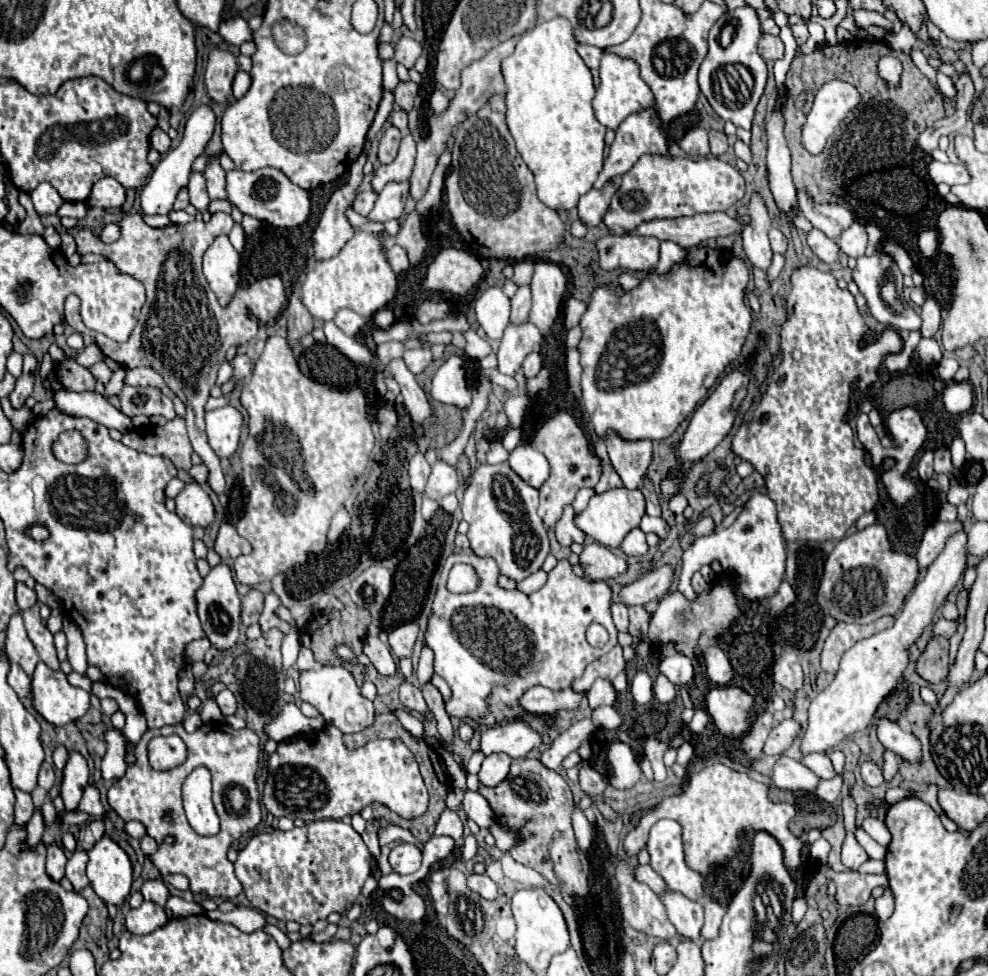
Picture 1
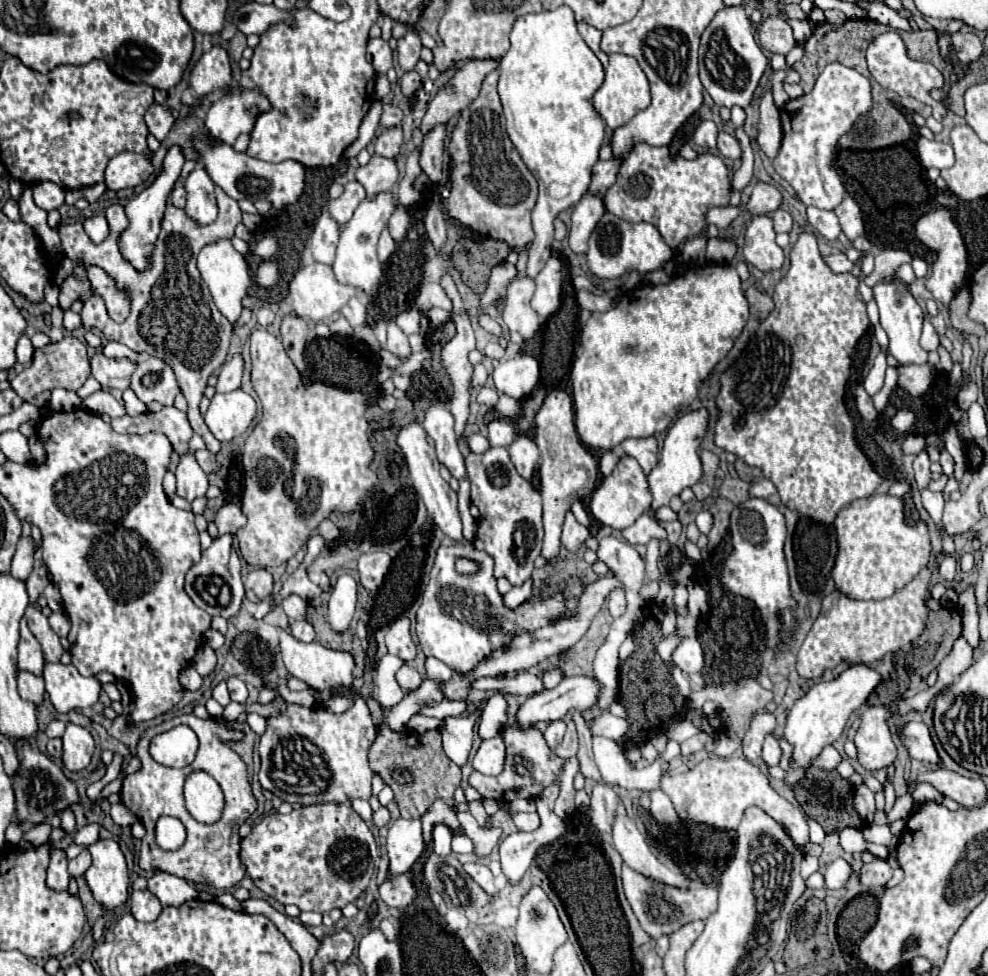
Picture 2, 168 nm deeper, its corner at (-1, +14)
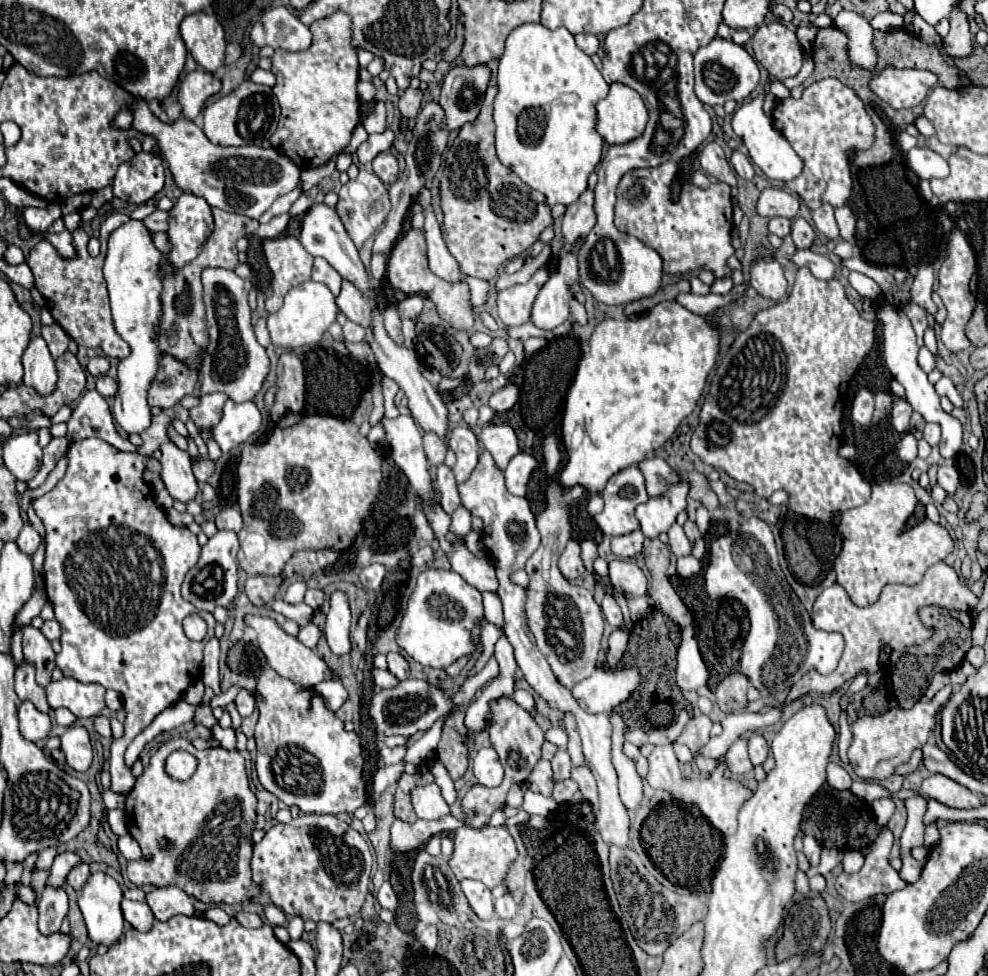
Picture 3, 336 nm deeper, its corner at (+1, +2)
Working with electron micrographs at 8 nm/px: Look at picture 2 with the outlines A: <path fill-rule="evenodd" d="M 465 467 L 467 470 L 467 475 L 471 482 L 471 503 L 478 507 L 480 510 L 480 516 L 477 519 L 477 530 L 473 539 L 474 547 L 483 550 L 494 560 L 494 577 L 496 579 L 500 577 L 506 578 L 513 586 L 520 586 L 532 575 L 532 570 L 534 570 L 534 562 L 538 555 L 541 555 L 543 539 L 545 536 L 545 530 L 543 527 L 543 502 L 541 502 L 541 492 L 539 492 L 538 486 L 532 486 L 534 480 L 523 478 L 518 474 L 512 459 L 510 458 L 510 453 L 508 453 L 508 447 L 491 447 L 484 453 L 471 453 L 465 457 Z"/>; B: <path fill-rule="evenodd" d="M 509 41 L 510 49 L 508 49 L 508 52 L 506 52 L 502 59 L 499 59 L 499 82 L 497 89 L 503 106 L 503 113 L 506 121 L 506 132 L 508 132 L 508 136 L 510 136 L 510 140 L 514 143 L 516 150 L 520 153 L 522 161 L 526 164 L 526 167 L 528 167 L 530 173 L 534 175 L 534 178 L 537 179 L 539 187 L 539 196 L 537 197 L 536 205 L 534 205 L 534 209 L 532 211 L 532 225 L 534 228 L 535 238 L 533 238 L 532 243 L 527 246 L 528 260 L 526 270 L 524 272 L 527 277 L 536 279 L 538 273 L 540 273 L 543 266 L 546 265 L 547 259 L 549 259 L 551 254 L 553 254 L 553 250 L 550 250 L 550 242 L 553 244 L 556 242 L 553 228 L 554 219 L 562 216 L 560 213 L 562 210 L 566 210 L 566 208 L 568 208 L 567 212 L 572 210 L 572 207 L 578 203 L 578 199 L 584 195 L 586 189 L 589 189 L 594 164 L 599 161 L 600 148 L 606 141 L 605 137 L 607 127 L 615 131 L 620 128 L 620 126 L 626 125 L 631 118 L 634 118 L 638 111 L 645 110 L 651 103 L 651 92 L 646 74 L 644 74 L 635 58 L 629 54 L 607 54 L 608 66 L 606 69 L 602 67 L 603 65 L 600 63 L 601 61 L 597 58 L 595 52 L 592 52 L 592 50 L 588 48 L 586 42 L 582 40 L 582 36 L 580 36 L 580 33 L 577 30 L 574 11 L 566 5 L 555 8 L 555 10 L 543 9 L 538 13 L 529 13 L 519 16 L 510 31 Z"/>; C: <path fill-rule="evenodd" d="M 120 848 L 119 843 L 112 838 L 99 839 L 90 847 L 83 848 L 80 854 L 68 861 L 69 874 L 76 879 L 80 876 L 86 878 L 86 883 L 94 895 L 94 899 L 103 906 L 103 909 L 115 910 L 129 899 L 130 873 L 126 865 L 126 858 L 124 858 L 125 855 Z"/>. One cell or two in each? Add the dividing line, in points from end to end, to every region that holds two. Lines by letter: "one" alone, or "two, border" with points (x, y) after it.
A: one
B: two, border (605, 69), (603, 80), (593, 93), (592, 104), (607, 126)
C: two, border (87, 848), (90, 855), (90, 864), (83, 875)

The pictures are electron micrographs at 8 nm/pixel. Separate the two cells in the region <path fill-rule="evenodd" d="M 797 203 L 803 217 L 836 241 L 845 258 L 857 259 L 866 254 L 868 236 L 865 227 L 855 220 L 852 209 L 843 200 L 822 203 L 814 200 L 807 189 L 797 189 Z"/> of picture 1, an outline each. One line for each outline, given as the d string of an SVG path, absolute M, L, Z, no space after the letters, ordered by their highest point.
M797 189L797 203L803 217L833 241L839 239L841 231L855 220L852 209L843 200L838 203L818 202L807 189Z
M854 220L851 226L845 228L844 231L841 231L836 243L845 258L853 257L857 259L866 254L868 236L865 231L865 227L857 220Z

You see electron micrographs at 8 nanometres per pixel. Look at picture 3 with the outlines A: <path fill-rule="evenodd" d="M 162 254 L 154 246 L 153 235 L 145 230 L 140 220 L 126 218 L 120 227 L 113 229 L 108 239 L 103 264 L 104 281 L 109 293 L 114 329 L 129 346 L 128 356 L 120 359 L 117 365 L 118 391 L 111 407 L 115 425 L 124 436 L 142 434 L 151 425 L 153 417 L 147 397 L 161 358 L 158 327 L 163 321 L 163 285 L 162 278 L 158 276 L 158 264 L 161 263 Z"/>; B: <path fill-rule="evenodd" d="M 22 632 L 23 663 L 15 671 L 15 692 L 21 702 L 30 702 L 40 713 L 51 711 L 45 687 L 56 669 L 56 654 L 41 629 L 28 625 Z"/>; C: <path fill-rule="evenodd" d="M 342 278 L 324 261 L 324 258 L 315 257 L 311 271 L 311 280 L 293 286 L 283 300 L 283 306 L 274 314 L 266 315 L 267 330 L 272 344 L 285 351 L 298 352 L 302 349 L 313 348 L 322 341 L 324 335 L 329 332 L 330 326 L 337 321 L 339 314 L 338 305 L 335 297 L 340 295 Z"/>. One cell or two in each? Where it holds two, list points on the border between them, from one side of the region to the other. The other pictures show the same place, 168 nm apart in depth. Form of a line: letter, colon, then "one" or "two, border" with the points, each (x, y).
A: one
B: two, border (23, 663), (28, 663), (32, 667), (35, 681), (44, 687)
C: two, border (311, 280), (322, 283), (334, 297)

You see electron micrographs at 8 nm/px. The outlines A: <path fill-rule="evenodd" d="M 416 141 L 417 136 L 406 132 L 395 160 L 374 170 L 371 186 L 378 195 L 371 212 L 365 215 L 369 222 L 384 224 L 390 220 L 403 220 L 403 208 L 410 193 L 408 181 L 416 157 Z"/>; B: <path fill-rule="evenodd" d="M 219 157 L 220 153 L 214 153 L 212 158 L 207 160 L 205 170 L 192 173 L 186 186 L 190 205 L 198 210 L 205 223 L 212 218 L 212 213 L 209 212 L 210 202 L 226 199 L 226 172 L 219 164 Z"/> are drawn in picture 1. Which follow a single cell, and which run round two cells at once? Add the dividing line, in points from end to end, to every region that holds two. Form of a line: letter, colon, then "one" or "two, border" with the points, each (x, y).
A: two, border (407, 181), (391, 181), (377, 192)
B: two, border (202, 171), (206, 192), (211, 201)

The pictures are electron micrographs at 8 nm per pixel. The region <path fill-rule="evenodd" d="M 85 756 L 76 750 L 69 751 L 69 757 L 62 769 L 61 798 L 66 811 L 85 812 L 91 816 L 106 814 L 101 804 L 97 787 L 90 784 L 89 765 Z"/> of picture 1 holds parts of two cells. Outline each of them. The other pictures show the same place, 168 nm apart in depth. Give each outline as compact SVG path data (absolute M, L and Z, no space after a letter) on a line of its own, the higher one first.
M76 750L69 751L67 763L65 763L65 767L62 769L62 786L60 787L60 796L63 799L63 804L66 811L74 811L75 808L77 808L79 802L81 801L81 797L83 797L86 786L90 784L90 768L87 763L88 762L85 760L85 756L81 754L81 752Z
M88 784L84 791L83 797L74 812L85 812L91 816L103 816L106 814L104 806L101 804L99 790L93 784Z

